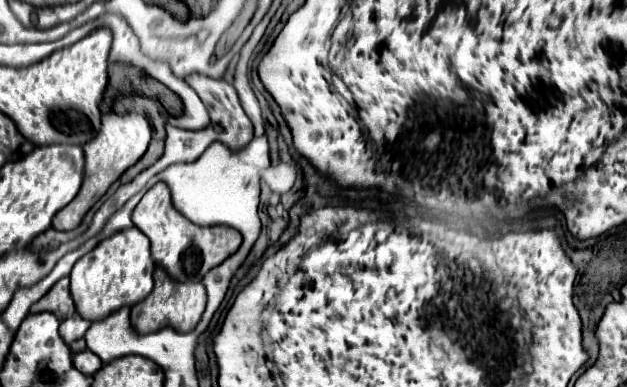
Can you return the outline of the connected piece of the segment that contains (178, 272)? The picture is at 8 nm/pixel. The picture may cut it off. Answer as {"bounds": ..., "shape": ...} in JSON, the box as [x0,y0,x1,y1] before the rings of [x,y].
{"bounds":[132,183,242,283],"shape":[[[156,183],[146,191],[132,213],[132,221],[150,239],[150,253],[156,265],[160,265],[178,283],[186,283],[190,279],[200,281],[212,267],[236,253],[242,243],[242,235],[232,227],[198,227],[184,219],[174,209],[166,183]]]}

